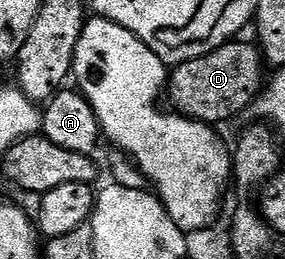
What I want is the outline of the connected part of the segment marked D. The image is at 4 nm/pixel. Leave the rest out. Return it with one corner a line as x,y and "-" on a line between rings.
240,42
224,43
202,57
175,64
171,68
166,95
167,98
172,98
172,103
176,106
173,108
179,114
197,119
200,123
221,125
227,119
234,118
239,111
247,112
251,108
256,102
256,96
265,86
266,63
255,42

